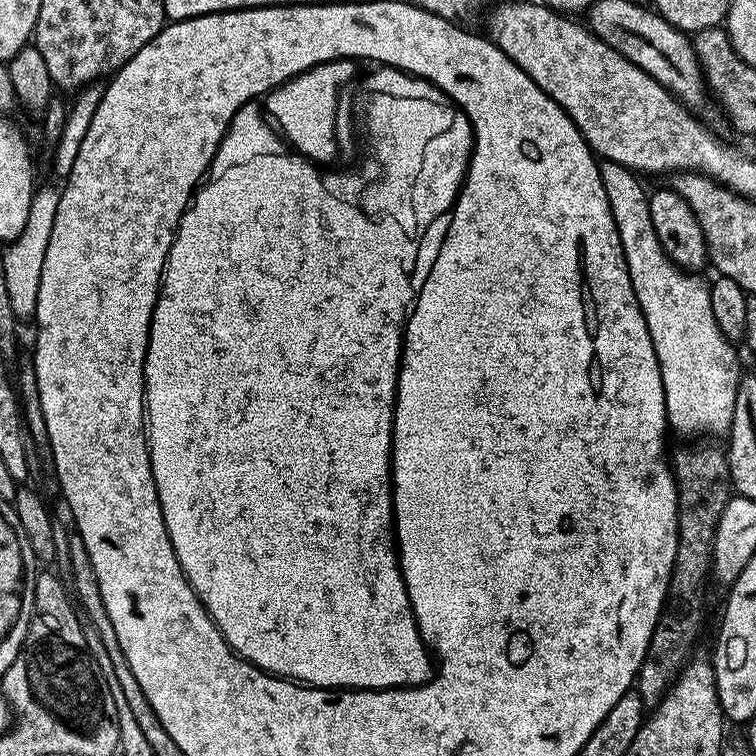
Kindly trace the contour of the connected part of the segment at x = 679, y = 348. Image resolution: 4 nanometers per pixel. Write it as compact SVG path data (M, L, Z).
M601 159L599 165L602 190L606 190L606 198L610 202L612 217L628 263L630 282L634 286L638 306L646 318L650 338L654 342L654 350L662 374L669 425L680 432L727 433L732 427L734 398L738 394L742 369L740 369L740 360L732 349L735 348L733 341L727 340L722 330L718 330L718 322L714 322L714 306L710 306L709 285L703 284L699 280L701 278L699 275L679 268L662 250L662 242L658 242L658 234L654 234L654 222L650 218L648 205L649 193L644 192L643 186L640 185L641 177L632 169L613 160Z

